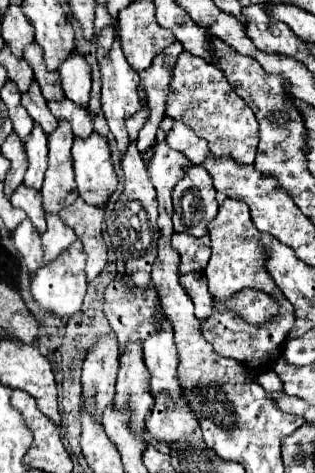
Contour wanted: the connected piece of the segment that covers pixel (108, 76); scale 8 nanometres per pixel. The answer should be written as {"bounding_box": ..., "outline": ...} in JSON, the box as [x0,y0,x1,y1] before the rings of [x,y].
{"bounding_box":[97,43,141,159],"outline":[[[113,43],[107,59],[101,57],[97,59],[99,67],[101,67],[101,103],[103,103],[103,113],[105,119],[109,123],[109,129],[117,141],[117,149],[119,149],[119,159],[125,155],[125,147],[127,147],[127,131],[125,131],[125,119],[129,119],[131,115],[135,115],[141,109],[141,99],[137,95],[137,87],[139,87],[139,75],[133,73],[133,69],[129,67],[129,63],[125,61],[125,55],[121,51],[119,43]]]}

